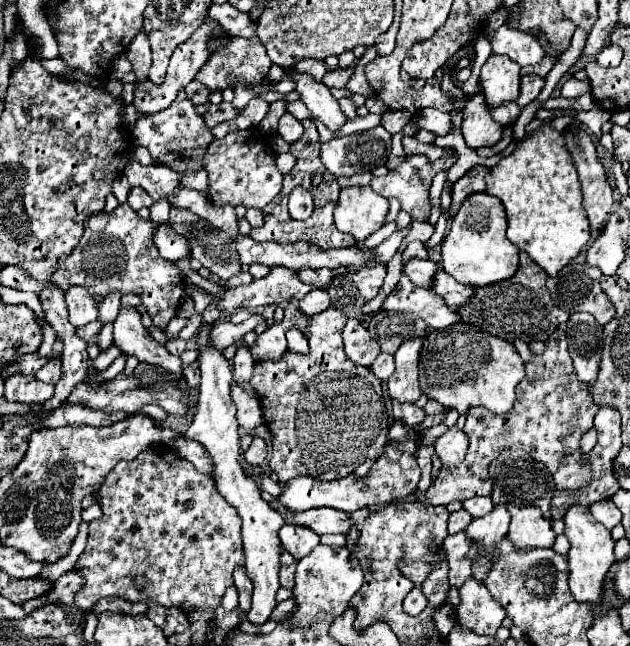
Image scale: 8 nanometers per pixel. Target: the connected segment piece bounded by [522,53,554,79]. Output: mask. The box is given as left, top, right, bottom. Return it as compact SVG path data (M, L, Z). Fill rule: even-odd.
M546 53L544 61L542 61L540 65L530 65L530 67L522 67L522 75L528 75L528 73L534 73L534 75L538 75L538 77L546 79L546 75L550 73L550 69L552 69L552 67L554 67L554 59L550 57L550 53Z

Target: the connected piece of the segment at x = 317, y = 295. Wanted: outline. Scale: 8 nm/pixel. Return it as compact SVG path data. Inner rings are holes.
M314 289L312 293L308 293L308 295L300 301L300 305L298 305L298 309L300 309L304 315L308 315L308 317L312 317L312 315L316 315L316 313L322 313L322 311L328 309L328 307L330 307L330 297L328 297L328 293L322 291L322 289Z

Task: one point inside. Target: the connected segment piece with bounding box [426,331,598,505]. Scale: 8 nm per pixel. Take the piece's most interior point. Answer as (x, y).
(553, 409)

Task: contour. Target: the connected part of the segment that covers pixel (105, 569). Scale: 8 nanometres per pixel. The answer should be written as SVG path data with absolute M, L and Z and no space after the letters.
M158 445L158 447L150 447L148 451L140 453L134 461L120 461L108 475L106 481L102 483L100 489L102 501L102 517L98 521L90 523L90 533L88 533L88 541L86 541L86 549L80 555L80 559L76 561L80 567L80 573L86 577L86 585L84 589L76 595L76 605L84 611L90 611L102 597L122 597L126 601L134 601L134 603L148 603L148 601L156 601L164 607L180 607L184 611L194 611L194 609L216 609L220 605L220 599L224 595L224 589L230 587L232 581L232 573L238 565L244 563L244 553L242 553L242 537L240 537L240 525L242 521L238 521L238 513L236 509L228 503L222 501L222 495L218 493L218 489L214 489L214 481L210 475L206 473L198 473L194 469L194 465L190 465L190 461L182 461L182 457L178 457L168 445Z

